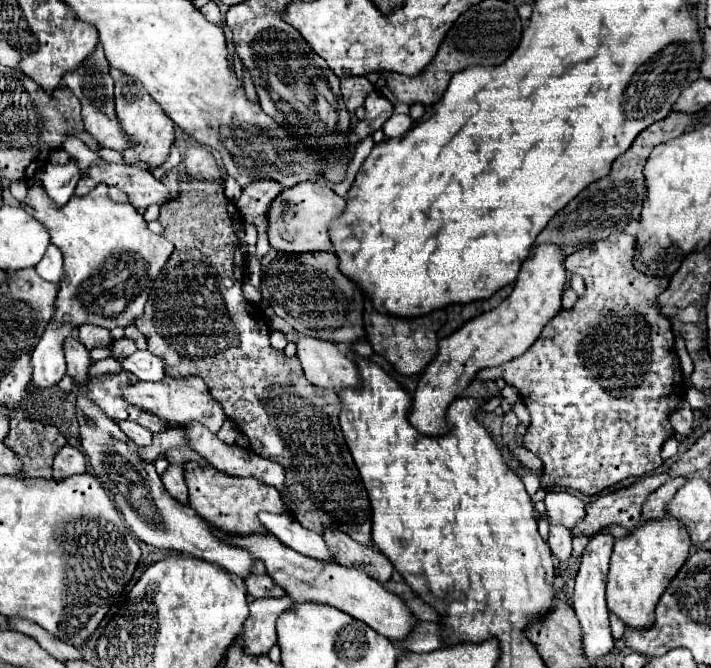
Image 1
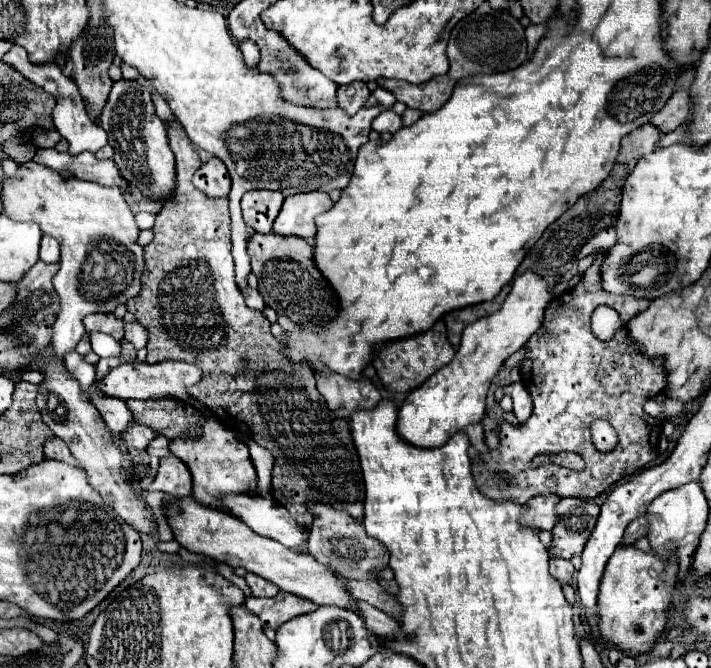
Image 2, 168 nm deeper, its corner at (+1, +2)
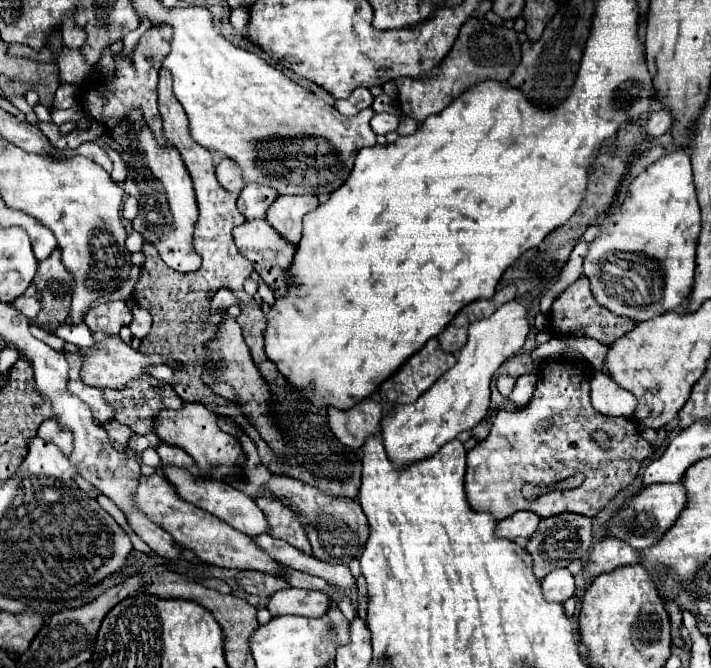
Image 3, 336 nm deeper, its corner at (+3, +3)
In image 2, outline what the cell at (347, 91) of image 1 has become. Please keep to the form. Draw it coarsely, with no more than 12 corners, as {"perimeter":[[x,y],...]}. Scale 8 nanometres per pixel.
{"perimeter":[[356,81],[338,87],[336,101],[346,115],[366,105],[370,91]]}

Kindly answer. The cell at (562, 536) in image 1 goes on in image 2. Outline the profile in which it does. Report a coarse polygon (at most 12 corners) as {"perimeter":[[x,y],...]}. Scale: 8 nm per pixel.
{"perimeter":[[550,559],[550,575],[570,585],[574,567],[568,559]]}

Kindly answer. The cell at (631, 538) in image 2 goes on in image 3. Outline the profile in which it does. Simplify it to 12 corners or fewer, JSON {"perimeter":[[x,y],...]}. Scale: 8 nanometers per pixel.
{"perimeter":[[612,536],[598,540],[584,580],[640,562],[640,550]]}

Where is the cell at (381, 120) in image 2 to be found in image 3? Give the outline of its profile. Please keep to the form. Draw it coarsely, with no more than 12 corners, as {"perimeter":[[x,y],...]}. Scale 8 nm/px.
{"perimeter":[[376,114],[370,124],[376,134],[398,128],[398,116]]}

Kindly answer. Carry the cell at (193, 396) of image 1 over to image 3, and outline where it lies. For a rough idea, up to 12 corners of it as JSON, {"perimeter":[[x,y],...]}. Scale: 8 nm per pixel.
{"perimeter":[[94,334],[80,350],[84,384],[122,390],[152,364],[176,366],[162,354],[140,354],[120,336]]}

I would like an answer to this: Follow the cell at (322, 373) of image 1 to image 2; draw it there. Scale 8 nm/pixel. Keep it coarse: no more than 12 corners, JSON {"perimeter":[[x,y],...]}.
{"perimeter":[[316,373],[318,391],[336,417],[382,399],[370,381]]}

